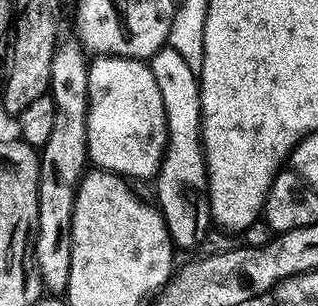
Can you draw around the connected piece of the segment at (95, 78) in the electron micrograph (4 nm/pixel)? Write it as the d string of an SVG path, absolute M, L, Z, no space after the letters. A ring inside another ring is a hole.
M97 56L87 68L86 82L86 149L89 162L99 170L132 177L155 176L165 155L167 143L167 117L164 101L157 88L149 64L143 60L118 56Z

